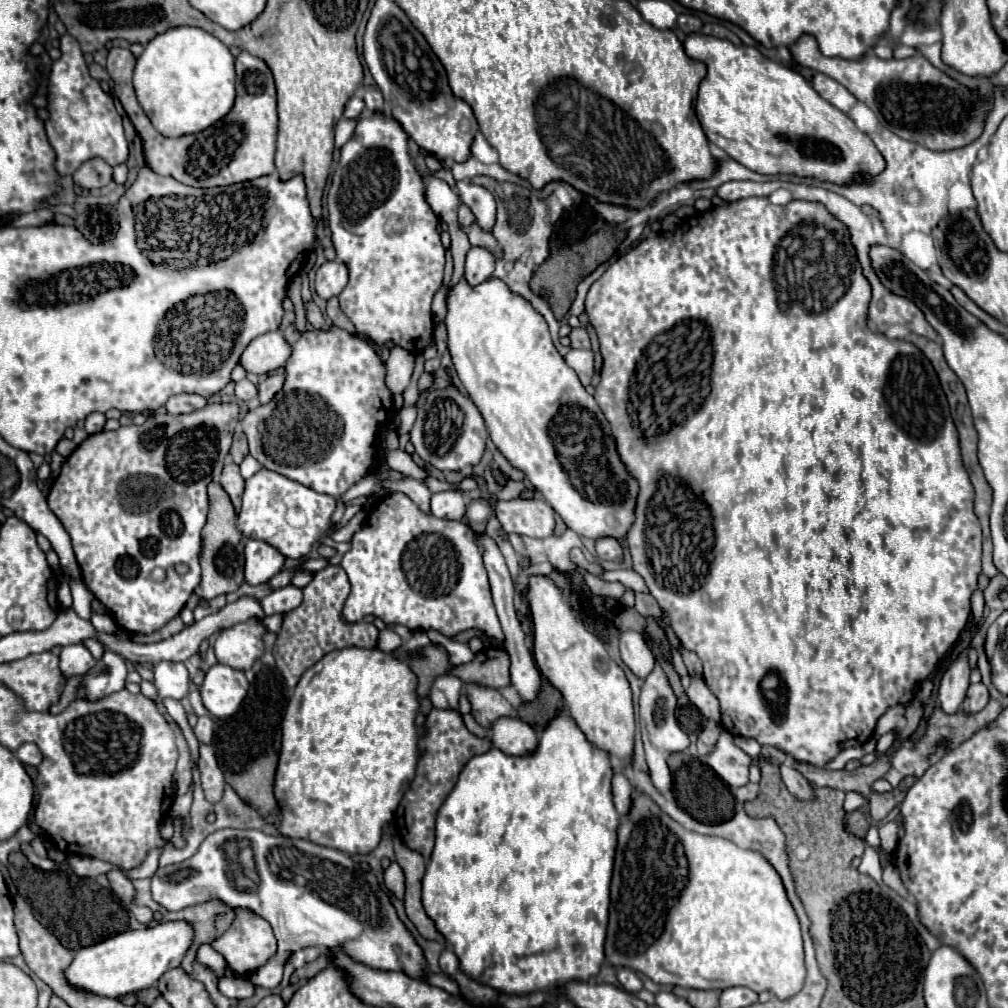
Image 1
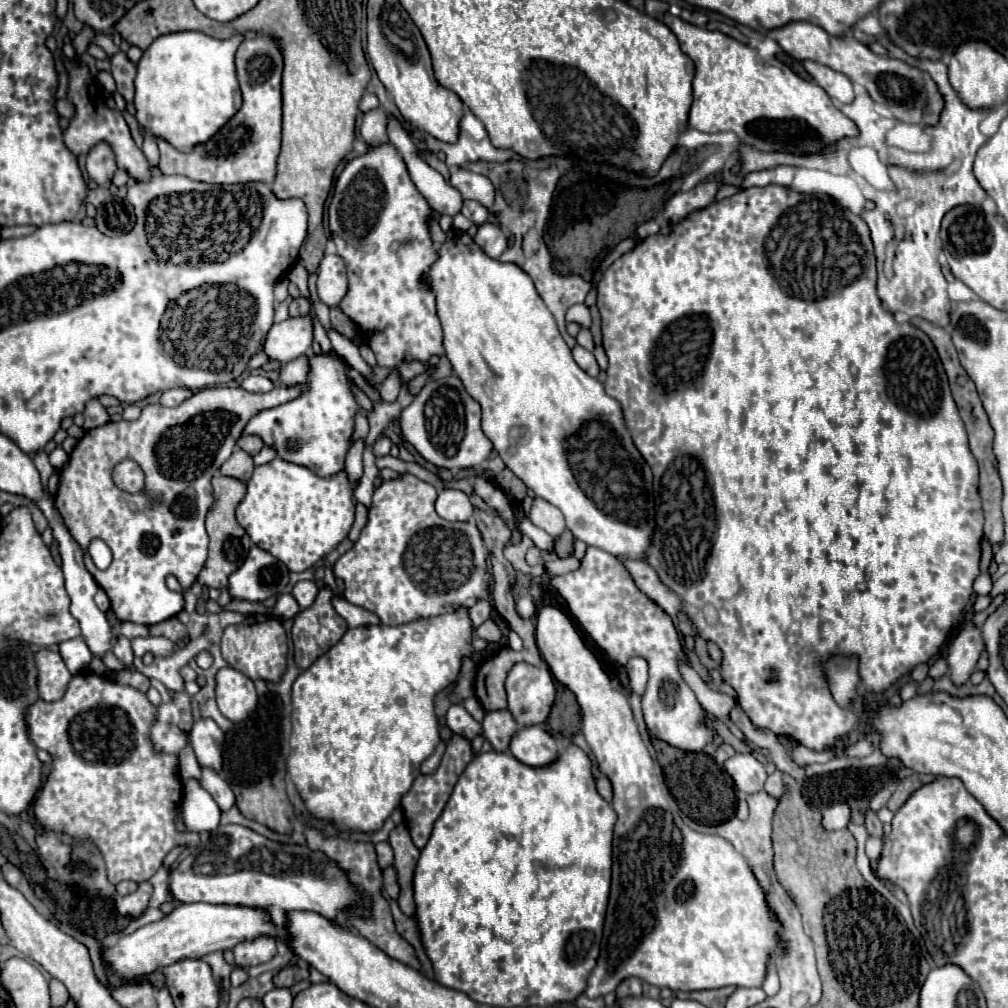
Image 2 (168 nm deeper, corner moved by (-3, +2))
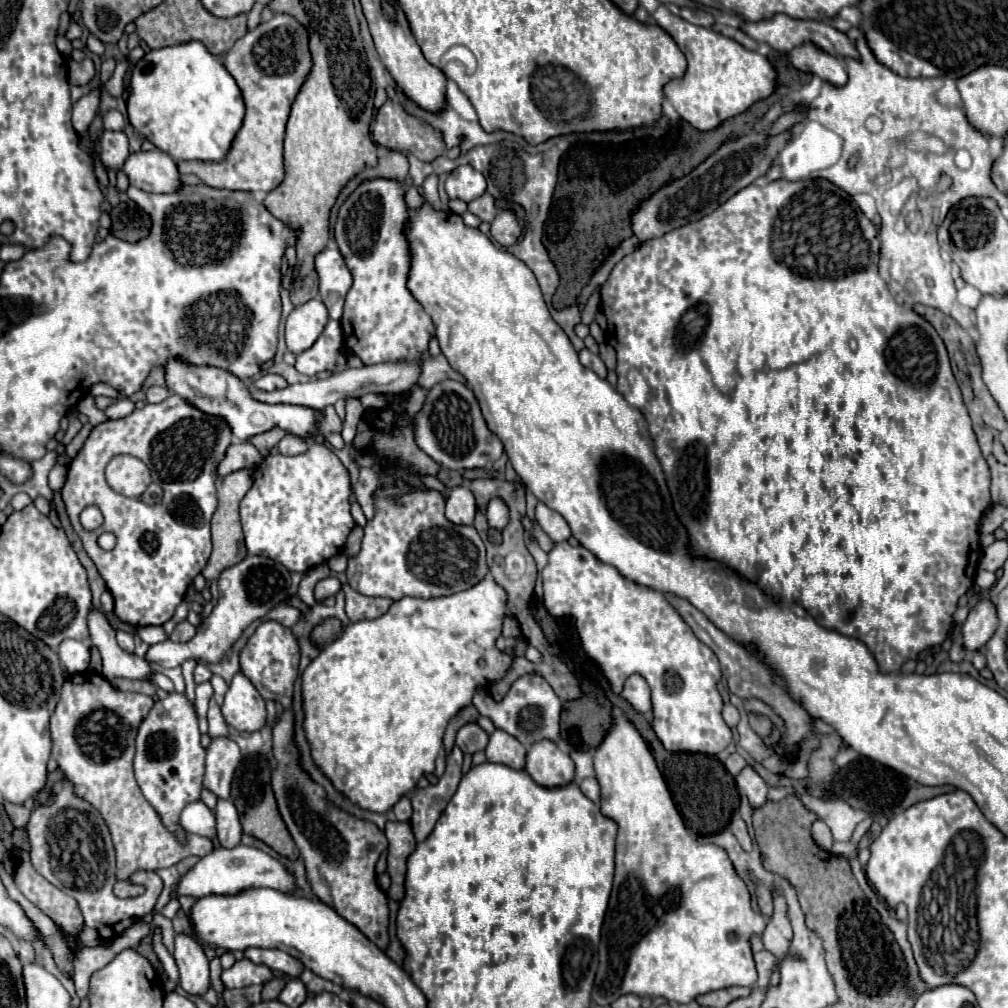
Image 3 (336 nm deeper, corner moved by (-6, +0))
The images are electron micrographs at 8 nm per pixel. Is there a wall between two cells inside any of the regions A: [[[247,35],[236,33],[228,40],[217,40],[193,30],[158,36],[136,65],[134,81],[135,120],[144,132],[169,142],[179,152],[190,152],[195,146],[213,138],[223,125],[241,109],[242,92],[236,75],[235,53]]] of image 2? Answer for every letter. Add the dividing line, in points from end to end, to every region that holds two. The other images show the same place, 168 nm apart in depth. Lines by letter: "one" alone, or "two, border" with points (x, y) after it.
A: one

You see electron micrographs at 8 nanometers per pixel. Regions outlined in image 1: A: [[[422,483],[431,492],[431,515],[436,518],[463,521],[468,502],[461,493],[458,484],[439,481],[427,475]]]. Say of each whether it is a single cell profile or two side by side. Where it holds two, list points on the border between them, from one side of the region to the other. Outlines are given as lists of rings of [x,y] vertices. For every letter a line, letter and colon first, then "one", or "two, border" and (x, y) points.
A: two, border (458, 490), (456, 488), (447, 489), (431, 494)

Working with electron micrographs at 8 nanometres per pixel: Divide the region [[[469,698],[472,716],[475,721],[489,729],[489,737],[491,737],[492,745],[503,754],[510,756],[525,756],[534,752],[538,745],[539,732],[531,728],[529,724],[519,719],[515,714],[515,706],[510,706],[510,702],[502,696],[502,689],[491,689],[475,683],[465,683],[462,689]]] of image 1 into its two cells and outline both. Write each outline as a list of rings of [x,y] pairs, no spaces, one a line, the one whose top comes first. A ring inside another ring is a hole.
[[[465,683],[462,689],[469,698],[472,716],[475,721],[491,728],[494,721],[504,716],[514,716],[515,706],[510,706],[510,702],[502,696],[502,689],[491,689],[475,683]]]
[[[516,715],[498,718],[489,733],[493,747],[510,756],[531,754],[539,742],[539,732]]]

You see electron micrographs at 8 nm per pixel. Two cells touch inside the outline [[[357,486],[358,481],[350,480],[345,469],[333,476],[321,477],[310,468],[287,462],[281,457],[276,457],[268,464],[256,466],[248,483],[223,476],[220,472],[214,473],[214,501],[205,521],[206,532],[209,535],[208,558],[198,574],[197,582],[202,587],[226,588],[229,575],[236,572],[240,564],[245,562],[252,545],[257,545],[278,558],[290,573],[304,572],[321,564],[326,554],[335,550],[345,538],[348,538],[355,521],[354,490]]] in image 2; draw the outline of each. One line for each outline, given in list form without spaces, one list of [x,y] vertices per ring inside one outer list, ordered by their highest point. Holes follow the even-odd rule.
[[[276,457],[268,464],[254,468],[247,483],[245,497],[236,508],[236,520],[247,532],[252,545],[257,545],[278,558],[290,573],[304,572],[321,564],[326,554],[335,550],[345,538],[348,538],[355,521],[354,490],[357,486],[358,481],[350,480],[345,469],[333,476],[321,477],[310,468]]]
[[[218,472],[214,473],[212,478],[212,489],[214,501],[205,521],[206,532],[209,535],[208,558],[200,574],[198,574],[197,582],[202,587],[223,589],[228,586],[229,575],[236,572],[240,564],[245,562],[252,547],[252,541],[249,539],[247,532],[236,520],[236,508],[245,497],[247,483],[229,476],[223,476]]]

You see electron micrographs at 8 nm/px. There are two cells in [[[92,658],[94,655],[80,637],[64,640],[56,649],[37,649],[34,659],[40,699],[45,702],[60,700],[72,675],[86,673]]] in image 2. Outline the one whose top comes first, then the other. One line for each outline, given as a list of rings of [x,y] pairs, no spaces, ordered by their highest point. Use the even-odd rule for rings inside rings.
[[[83,638],[64,640],[56,649],[62,660],[65,661],[71,675],[86,673],[89,670],[88,667],[94,655],[89,651]]]
[[[39,648],[34,656],[38,669],[38,692],[45,702],[56,702],[65,693],[72,675],[57,649]]]

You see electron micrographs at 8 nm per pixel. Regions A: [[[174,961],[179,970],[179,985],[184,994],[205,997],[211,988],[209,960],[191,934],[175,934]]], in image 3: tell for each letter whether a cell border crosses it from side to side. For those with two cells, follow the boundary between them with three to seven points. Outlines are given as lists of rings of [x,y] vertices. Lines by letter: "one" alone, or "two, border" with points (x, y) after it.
A: one

